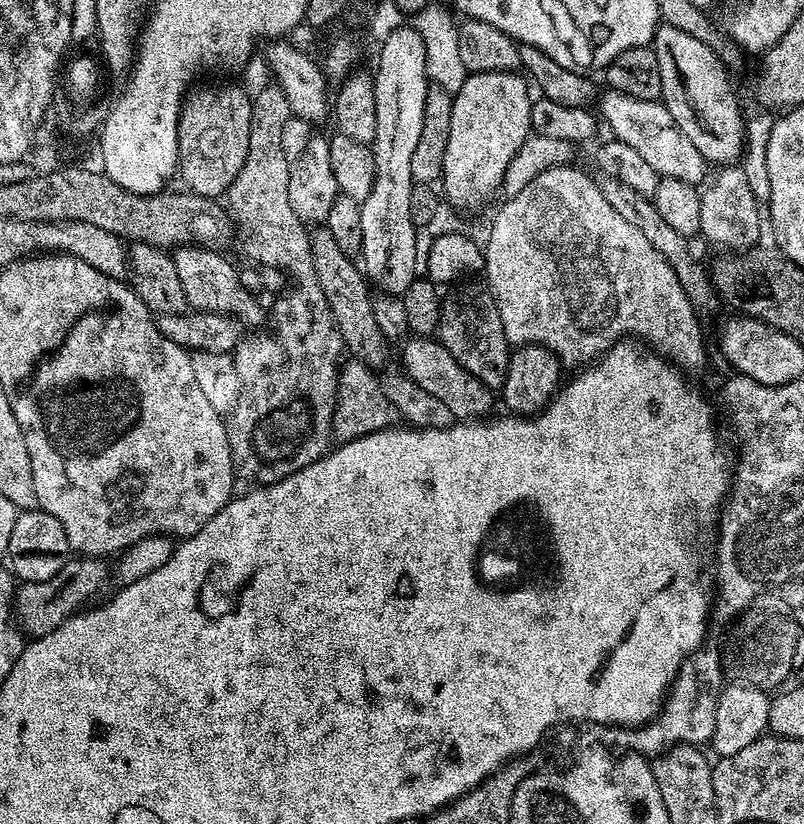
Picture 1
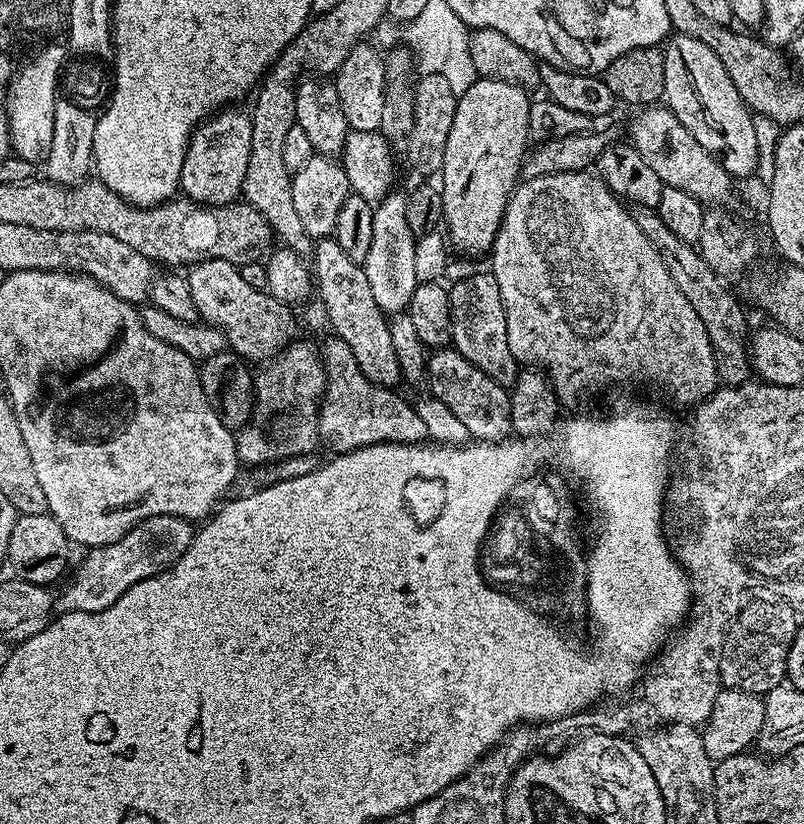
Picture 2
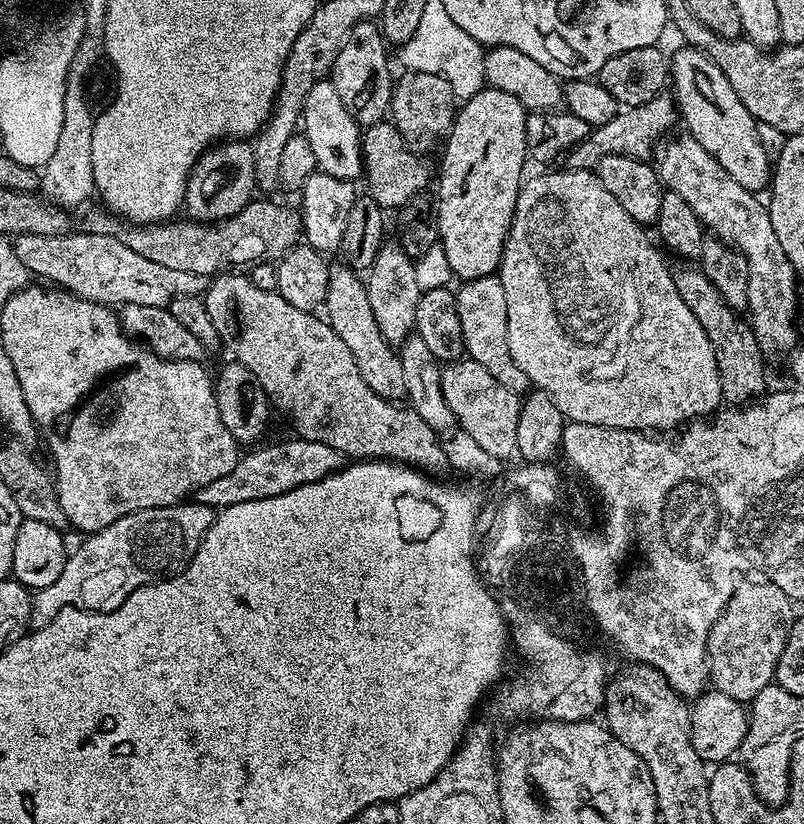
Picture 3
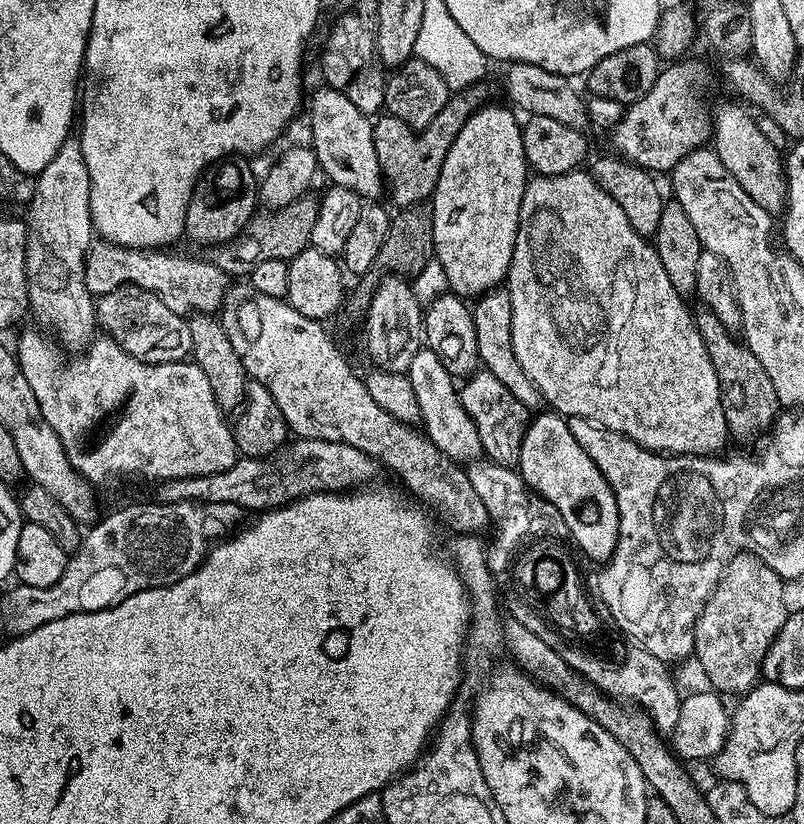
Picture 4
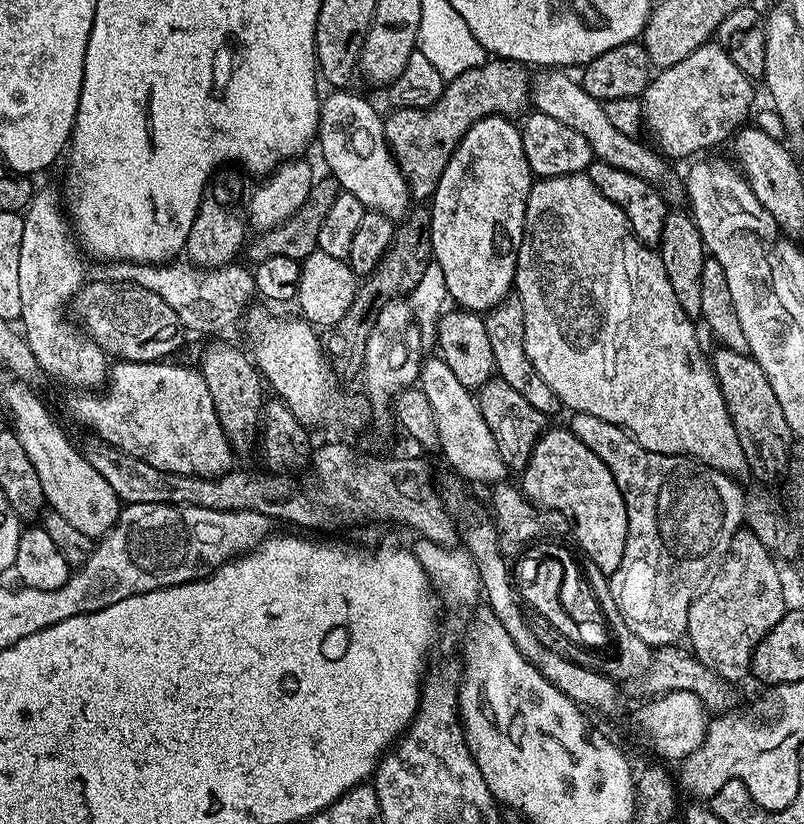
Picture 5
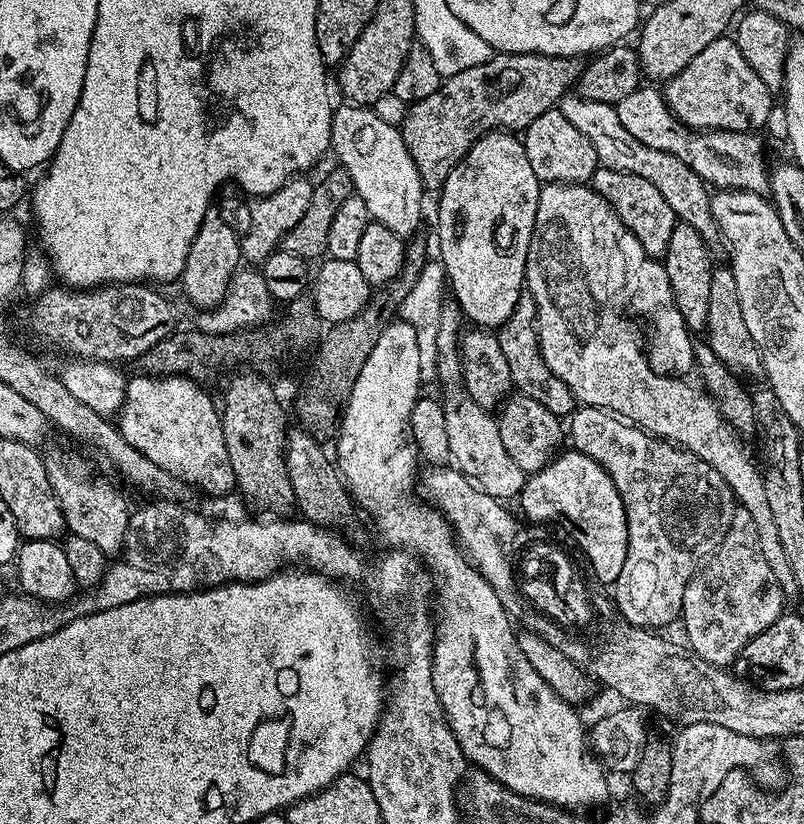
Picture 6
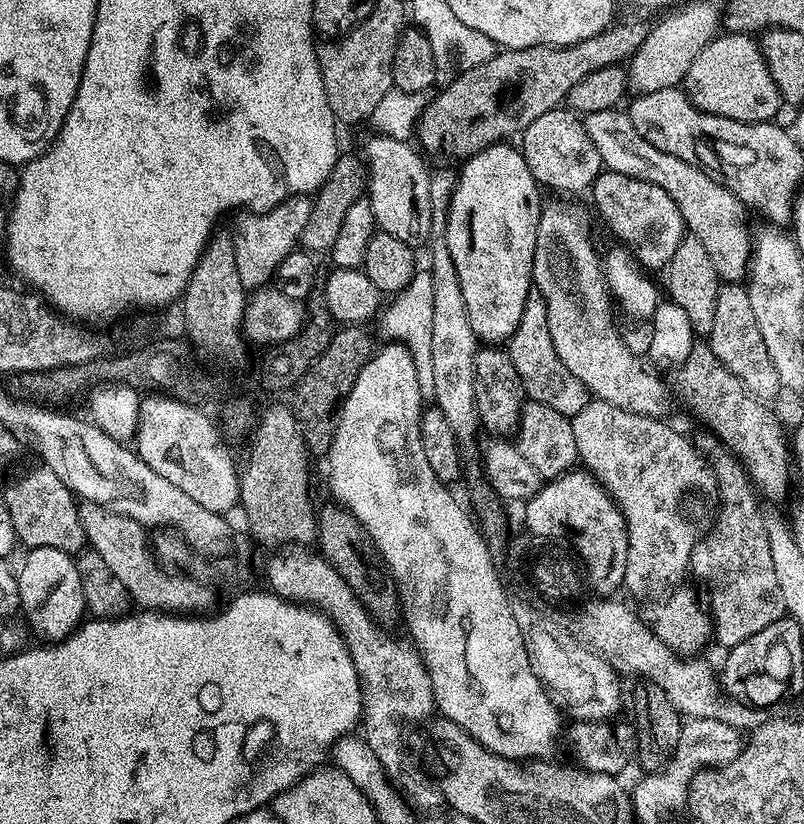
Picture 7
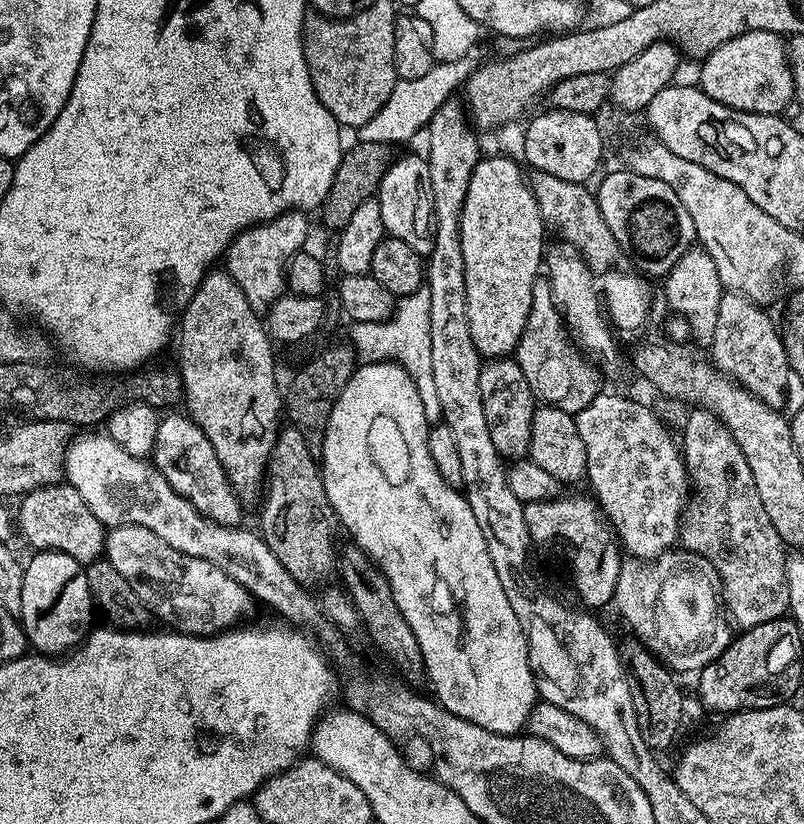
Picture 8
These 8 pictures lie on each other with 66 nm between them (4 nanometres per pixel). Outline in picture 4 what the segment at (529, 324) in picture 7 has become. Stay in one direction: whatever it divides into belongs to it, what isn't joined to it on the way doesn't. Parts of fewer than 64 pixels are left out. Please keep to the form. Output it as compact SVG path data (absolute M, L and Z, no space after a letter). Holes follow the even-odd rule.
M497 286L484 293L471 305L472 317L474 318L474 334L478 334L478 352L480 354L481 365L522 402L529 410L536 410L544 404L544 396L534 386L530 374L522 370L518 364L518 358L514 358L514 342L510 334L510 320L512 310L510 308L510 294L507 287Z

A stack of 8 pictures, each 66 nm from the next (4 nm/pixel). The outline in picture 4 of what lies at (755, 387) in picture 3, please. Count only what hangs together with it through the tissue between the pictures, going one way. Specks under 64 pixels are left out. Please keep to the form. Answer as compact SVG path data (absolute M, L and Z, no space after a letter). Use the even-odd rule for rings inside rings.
M708 307L695 309L696 325L706 342L706 354L710 354L710 362L714 362L714 370L718 374L718 386L722 406L726 414L729 433L742 440L748 440L755 432L767 433L775 424L782 405L774 394L774 382L770 382L770 374L766 374L762 362L754 358L743 339L737 338L718 320Z

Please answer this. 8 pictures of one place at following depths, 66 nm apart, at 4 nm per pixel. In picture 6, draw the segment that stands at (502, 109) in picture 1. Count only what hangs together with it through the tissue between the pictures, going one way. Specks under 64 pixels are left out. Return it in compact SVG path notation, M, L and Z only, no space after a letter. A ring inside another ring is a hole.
M497 130L495 132L487 132L484 136L479 136L476 139L474 146L470 146L470 150L458 162L458 166L454 166L454 170L450 170L443 188L439 189L440 209L436 212L436 232L440 235L438 259L444 265L447 287L450 289L451 295L452 292L456 295L453 296L455 304L460 307L460 311L464 313L465 317L475 327L485 330L500 329L508 321L510 314L514 314L514 306L518 306L518 298L526 290L524 283L526 254L530 250L530 238L534 230L534 218L538 214L538 198L540 197L541 187L541 180L536 177L534 169L530 166L530 158L526 158L523 139L511 131Z

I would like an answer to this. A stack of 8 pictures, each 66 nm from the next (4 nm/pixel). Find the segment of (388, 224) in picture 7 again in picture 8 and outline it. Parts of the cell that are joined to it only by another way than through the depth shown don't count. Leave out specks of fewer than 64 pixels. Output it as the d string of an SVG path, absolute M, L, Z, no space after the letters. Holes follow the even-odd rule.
M404 156L393 159L388 165L378 193L382 222L387 235L402 238L410 250L417 252L421 258L427 258L432 252L432 215L434 198L430 190L430 170L427 159L420 156Z

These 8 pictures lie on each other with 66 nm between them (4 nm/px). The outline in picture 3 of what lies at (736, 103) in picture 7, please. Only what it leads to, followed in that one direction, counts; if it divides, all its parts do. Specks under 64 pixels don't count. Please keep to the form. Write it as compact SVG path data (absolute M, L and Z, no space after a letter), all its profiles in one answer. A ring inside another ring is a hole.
M668 94L655 96L650 102L633 108L621 107L614 114L614 118L610 118L610 122L606 122L606 126L591 129L588 137L580 144L575 144L566 153L567 167L595 169L598 161L606 154L626 154L630 158L651 161L661 143L660 135L670 131L675 124L678 124L678 109L675 99Z

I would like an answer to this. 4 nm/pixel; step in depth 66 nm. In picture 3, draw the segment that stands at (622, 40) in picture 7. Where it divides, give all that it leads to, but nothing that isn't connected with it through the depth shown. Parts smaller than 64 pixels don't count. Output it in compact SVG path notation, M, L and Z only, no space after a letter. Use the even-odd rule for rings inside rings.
M387 119L379 120L377 124L367 125L363 129L360 137L360 148L364 152L364 170L362 173L363 179L368 179L368 188L366 188L367 195L374 198L374 202L378 202L381 208L385 210L399 210L401 206L410 198L421 195L425 191L424 188L428 184L428 179L433 179L434 168L427 164L423 155L411 152L406 145L402 134L398 134L395 124L389 122Z

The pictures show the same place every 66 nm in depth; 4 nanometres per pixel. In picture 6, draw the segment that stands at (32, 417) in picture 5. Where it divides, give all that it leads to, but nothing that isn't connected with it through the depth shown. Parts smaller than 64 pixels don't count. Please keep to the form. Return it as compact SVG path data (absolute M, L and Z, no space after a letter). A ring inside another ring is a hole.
M52 448L49 452L45 451L43 457L46 478L50 478L50 486L64 515L65 529L73 536L94 542L94 546L105 554L119 553L124 547L130 515L130 507L123 496L106 481L95 480L83 460L70 452Z

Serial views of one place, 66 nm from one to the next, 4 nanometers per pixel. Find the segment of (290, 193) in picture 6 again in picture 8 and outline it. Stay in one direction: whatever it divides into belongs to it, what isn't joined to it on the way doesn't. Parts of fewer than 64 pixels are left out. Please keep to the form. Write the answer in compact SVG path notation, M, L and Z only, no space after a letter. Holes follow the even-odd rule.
M303 211L283 212L264 224L255 224L245 232L239 232L226 253L226 271L242 286L246 302L257 310L266 310L286 292L288 262L295 252L301 251L308 240L308 220Z

